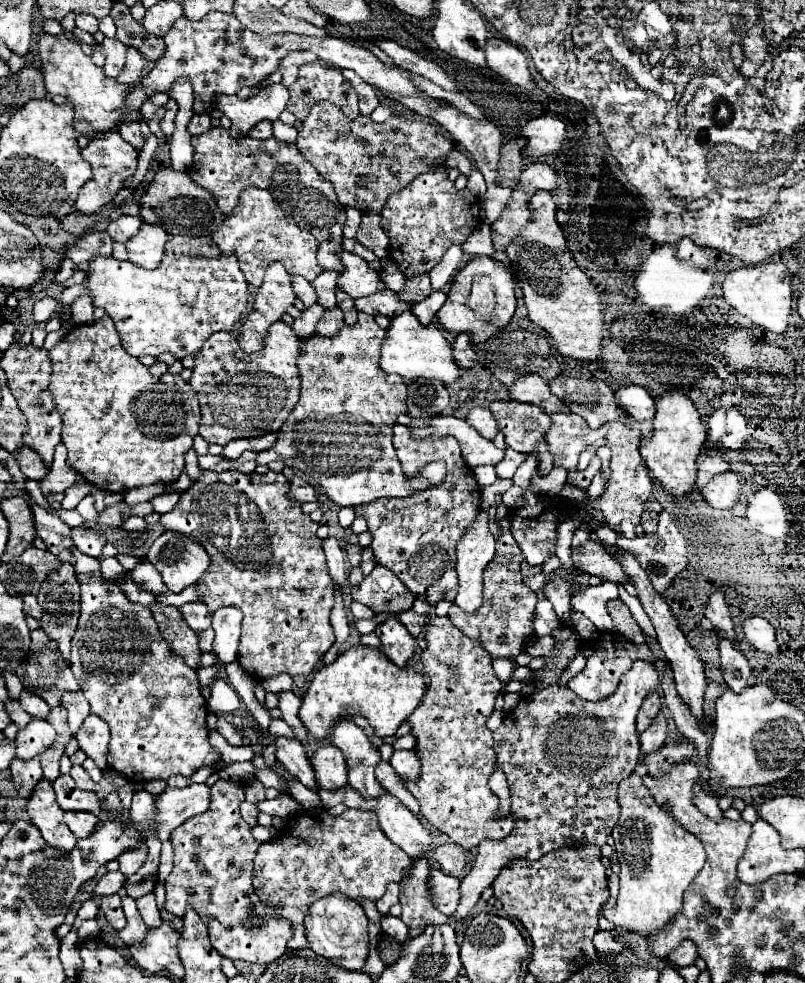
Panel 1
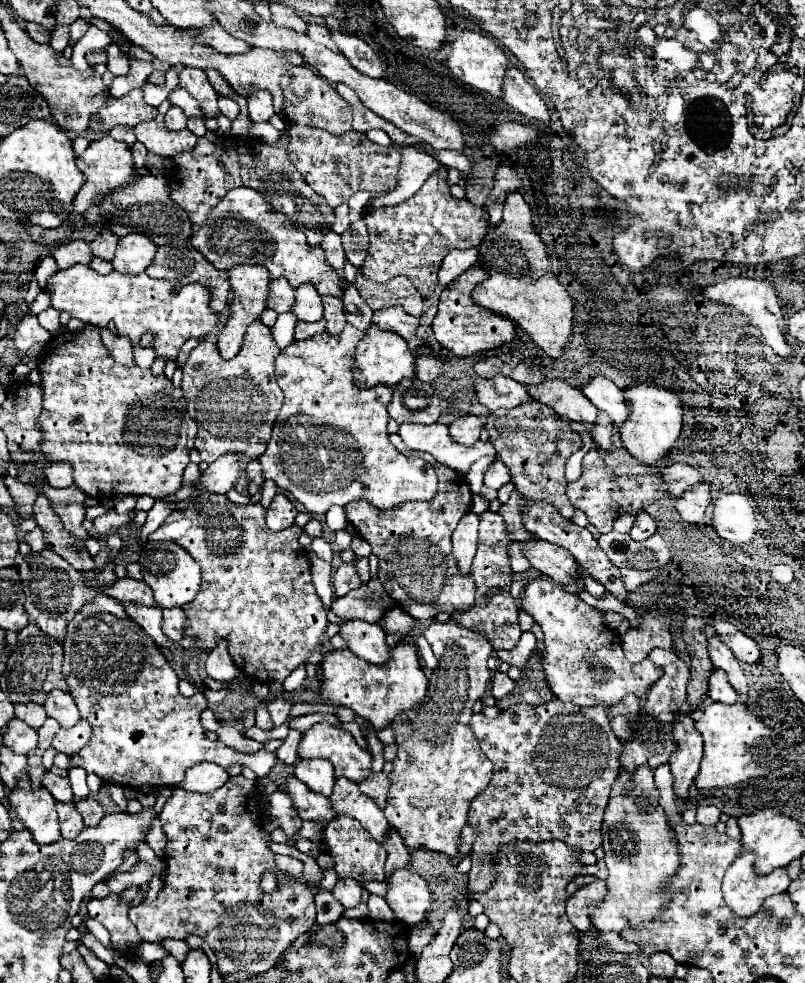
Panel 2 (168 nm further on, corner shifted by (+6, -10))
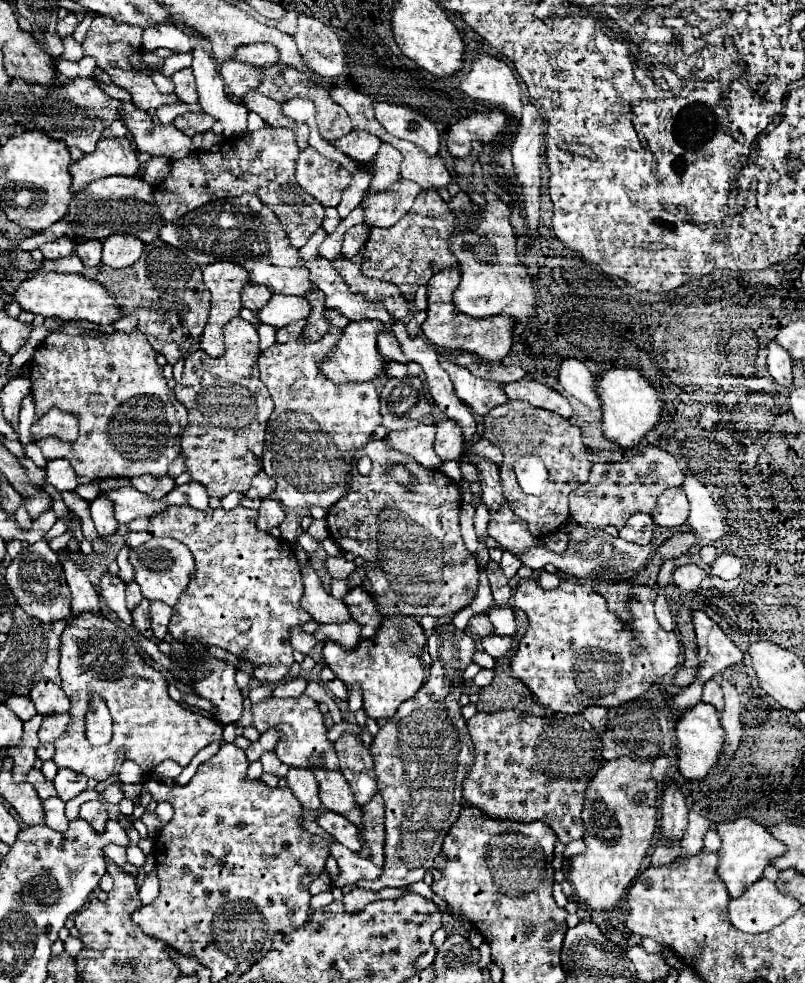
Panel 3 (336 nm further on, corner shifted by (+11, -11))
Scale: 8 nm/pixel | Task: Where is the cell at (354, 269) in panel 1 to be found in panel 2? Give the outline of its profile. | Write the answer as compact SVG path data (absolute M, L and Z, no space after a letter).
M238 187L232 189L210 213L204 225L194 227L190 235L192 247L200 249L200 253L216 267L230 269L234 265L264 265L270 273L270 279L286 277L288 283L298 289L302 283L314 283L320 295L342 297L338 273L326 263L324 251L320 247L312 247L306 241L306 235L298 231L292 221L276 213L272 205L254 189Z

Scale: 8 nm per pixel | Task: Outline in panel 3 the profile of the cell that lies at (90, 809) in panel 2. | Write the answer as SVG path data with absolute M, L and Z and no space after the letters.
M101 800L85 802L85 804L81 804L79 818L87 820L93 826L95 832L103 832L105 822L107 822L107 808L105 808L105 804Z

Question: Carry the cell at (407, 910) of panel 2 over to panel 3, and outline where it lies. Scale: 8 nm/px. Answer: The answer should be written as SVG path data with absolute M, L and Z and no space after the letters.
M339 842L329 844L329 850L331 850L331 856L339 864L339 876L335 882L335 886L339 886L339 888L343 888L347 884L357 884L359 880L377 880L383 872L383 868L375 866L371 860L355 856L355 852L351 852L349 848L345 848Z

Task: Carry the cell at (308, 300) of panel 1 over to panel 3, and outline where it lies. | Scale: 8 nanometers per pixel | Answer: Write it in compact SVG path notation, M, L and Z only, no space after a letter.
M247 284L247 288L243 288L243 306L253 312L259 312L269 298L271 298L271 290L267 286Z

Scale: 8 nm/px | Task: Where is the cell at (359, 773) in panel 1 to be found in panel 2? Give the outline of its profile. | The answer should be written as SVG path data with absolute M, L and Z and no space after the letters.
M316 723L302 733L298 745L300 759L324 757L334 765L336 777L362 781L372 771L372 757L346 731L328 723Z

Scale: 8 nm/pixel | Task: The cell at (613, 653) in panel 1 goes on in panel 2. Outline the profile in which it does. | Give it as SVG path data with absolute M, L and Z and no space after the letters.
M536 579L524 585L522 609L534 617L544 633L544 651L538 657L546 675L546 683L560 701L570 701L578 707L590 705L616 705L624 695L634 693L644 697L652 683L656 683L664 669L654 661L644 659L630 663L624 657L620 637L606 627L604 613L588 609L578 595L564 591L550 579Z

